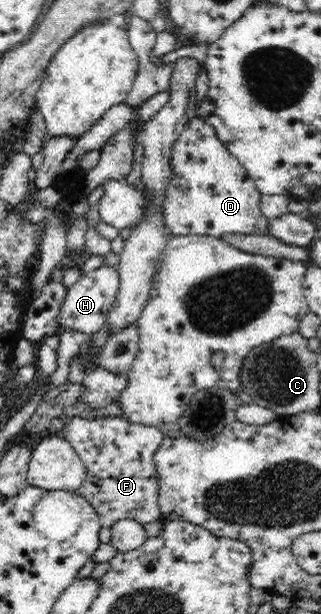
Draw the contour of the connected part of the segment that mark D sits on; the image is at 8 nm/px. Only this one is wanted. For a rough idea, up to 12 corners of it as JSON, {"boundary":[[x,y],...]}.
{"boundary":[[205,118],[169,150],[169,238],[269,235],[262,193]]}

